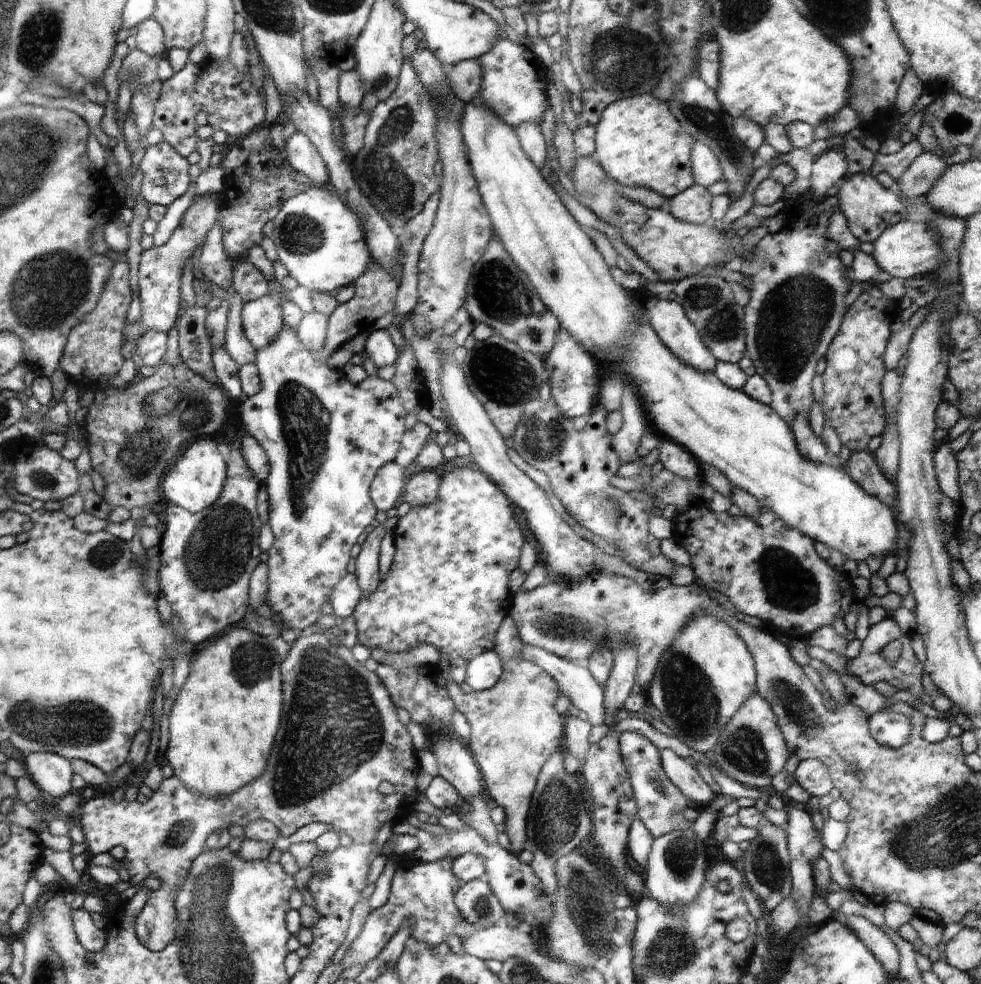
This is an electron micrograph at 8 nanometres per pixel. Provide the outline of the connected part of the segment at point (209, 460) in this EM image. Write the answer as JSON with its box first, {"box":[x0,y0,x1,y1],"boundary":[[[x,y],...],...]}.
{"box":[163,437,226,513],"boundary":[[[200,437],[191,442],[190,447],[180,457],[179,463],[164,479],[163,489],[169,504],[176,505],[188,512],[197,513],[206,510],[218,500],[226,480],[226,464],[218,452],[218,446],[212,438]]]}

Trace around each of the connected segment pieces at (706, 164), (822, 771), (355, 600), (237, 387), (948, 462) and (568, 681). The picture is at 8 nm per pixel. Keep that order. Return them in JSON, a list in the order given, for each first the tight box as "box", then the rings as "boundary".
[{"box":[692,141,723,187],"boundary":[[[696,141],[692,151],[695,185],[708,187],[722,180],[723,167],[718,157],[702,141]]]},{"box":[793,759,834,798],"boundary":[[[818,759],[801,760],[794,772],[793,782],[816,798],[827,795],[834,787],[827,766]]]},{"box":[330,573,364,620],"boundary":[[[348,573],[339,580],[338,586],[331,592],[330,602],[339,620],[354,616],[355,608],[364,597],[355,573]]]},{"box":[211,347,243,398],"boundary":[[[225,347],[211,352],[218,384],[224,388],[232,398],[238,398],[243,392],[242,381],[239,377],[239,365],[232,360],[231,353]]]},{"box":[934,443,960,503],"boundary":[[[945,443],[940,445],[934,459],[939,487],[948,498],[958,503],[960,498],[959,461],[956,452],[950,449],[949,443]]]},{"box":[521,644,603,727],"boundary":[[[524,644],[521,655],[551,673],[571,704],[579,708],[581,713],[587,714],[592,727],[603,724],[603,690],[592,678],[588,668],[561,659],[534,645]]]}]

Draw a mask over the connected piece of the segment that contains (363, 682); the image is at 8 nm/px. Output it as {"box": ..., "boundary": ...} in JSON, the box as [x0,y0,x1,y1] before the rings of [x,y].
{"box":[80,633,420,951],"boundary":[[[312,633],[298,637],[284,660],[284,728],[276,734],[276,748],[272,748],[268,772],[263,772],[264,776],[260,775],[258,780],[254,779],[234,794],[215,799],[194,792],[180,777],[172,775],[160,783],[146,803],[124,799],[116,804],[112,797],[98,797],[84,804],[80,824],[89,856],[123,846],[127,856],[122,864],[131,875],[132,886],[142,885],[148,876],[161,881],[160,888],[148,894],[149,899],[136,926],[140,940],[152,951],[164,950],[174,940],[179,923],[175,896],[186,882],[196,858],[206,847],[207,838],[223,830],[226,824],[244,829],[255,820],[262,819],[277,826],[280,835],[289,837],[310,822],[324,823],[332,826],[338,834],[345,832],[354,843],[372,843],[384,822],[391,823],[391,826],[396,822],[392,818],[400,812],[406,794],[420,792],[420,764],[414,754],[412,737],[408,736],[408,730],[404,730],[406,726],[400,724],[389,692],[386,692],[372,667],[358,664],[348,647],[342,646],[342,642],[328,642],[326,634]]]}

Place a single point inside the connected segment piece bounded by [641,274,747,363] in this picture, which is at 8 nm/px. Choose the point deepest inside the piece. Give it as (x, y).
(707, 301)

